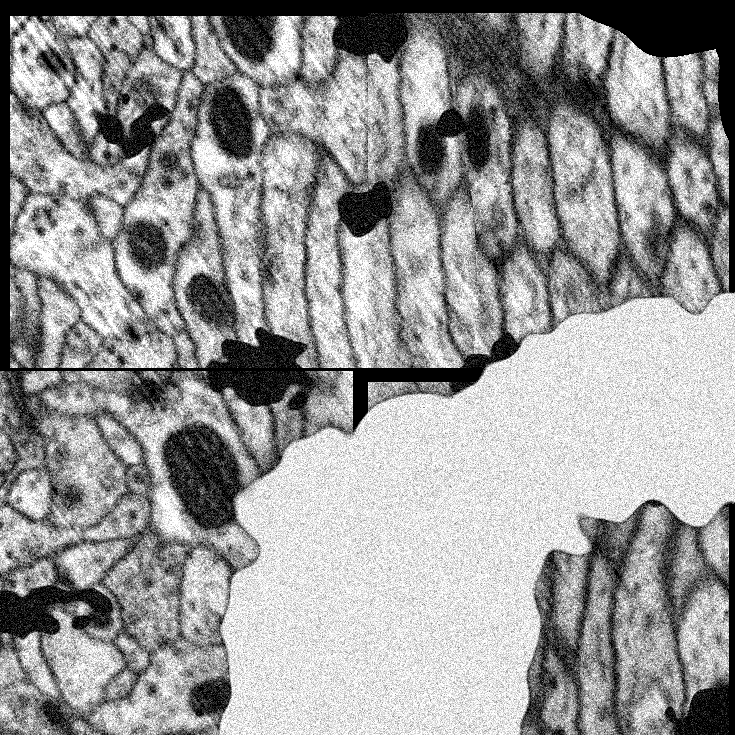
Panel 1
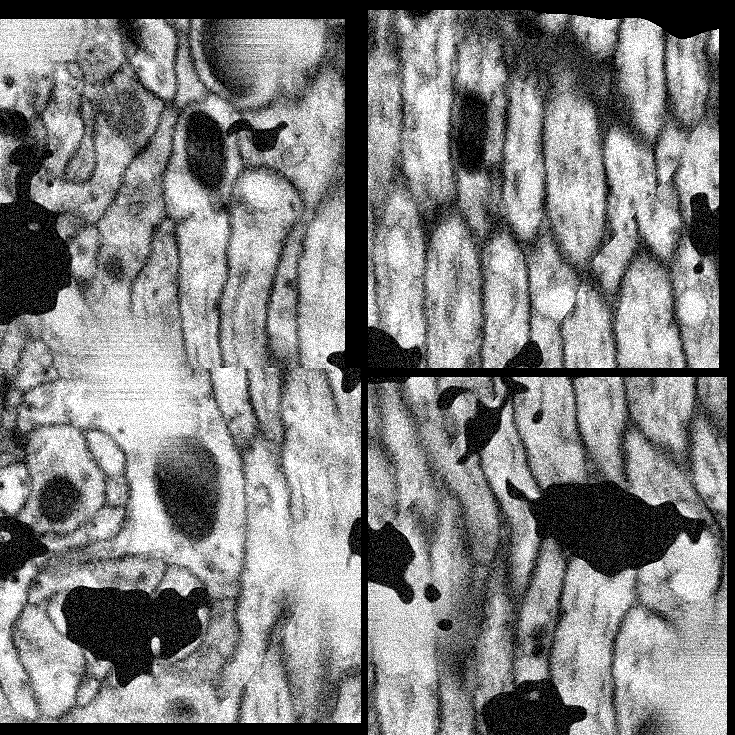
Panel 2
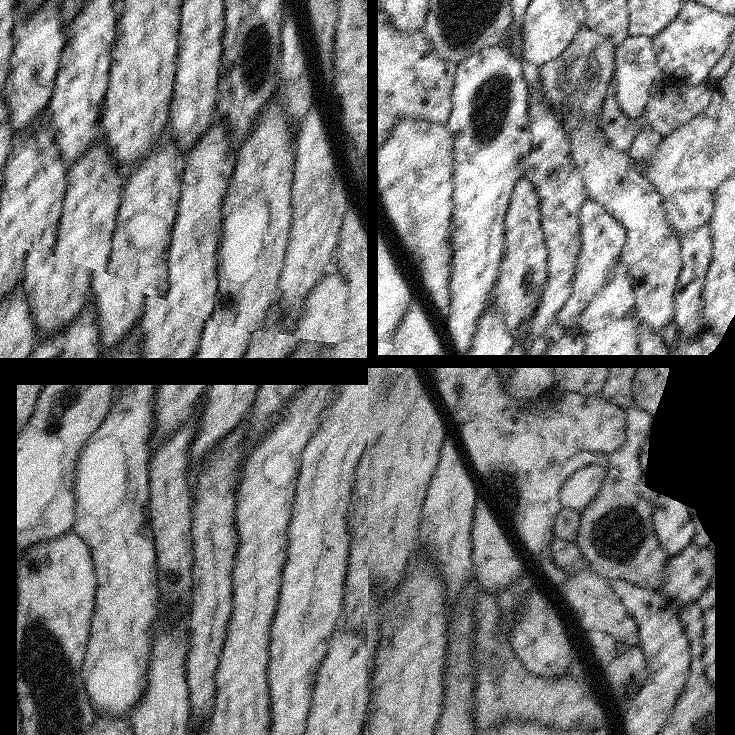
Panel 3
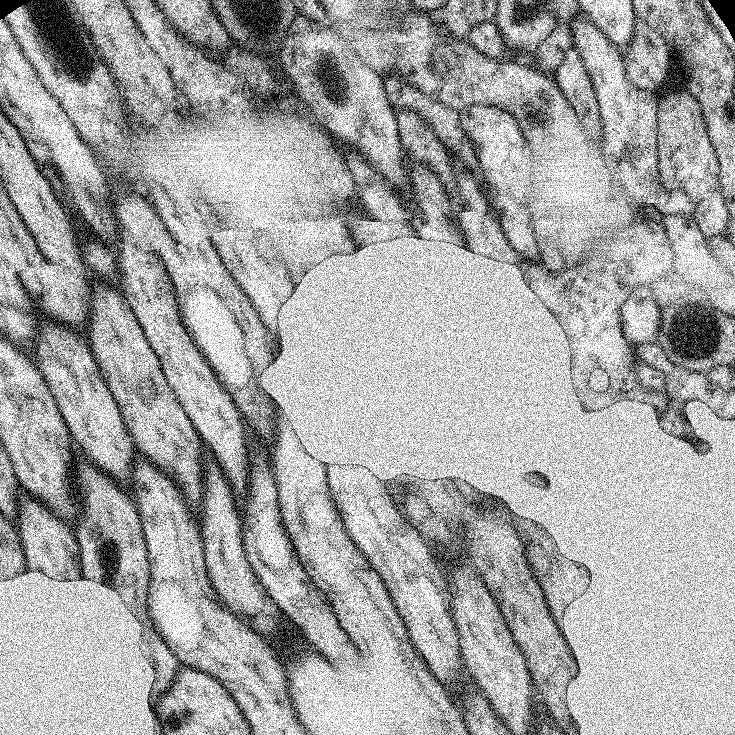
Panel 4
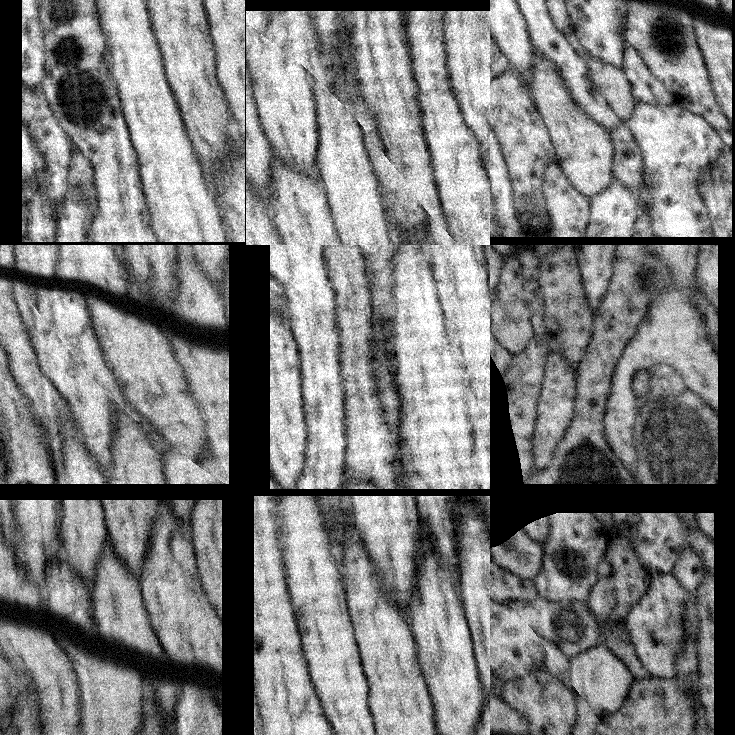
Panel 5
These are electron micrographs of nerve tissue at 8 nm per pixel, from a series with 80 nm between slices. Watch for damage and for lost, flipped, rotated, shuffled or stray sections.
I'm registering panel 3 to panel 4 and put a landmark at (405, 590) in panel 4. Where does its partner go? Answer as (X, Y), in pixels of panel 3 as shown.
(302, 582)

